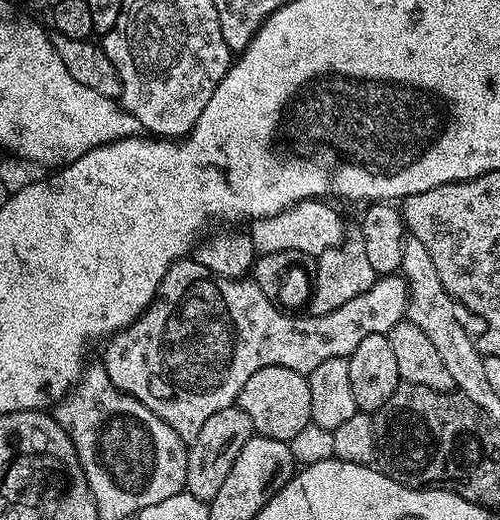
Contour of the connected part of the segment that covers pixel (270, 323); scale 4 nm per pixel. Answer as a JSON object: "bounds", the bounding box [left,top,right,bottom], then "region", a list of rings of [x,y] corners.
{"bounds":[104,256,408,440],"region":[[[190,256],[172,263],[164,272],[164,278],[160,280],[158,290],[155,291],[154,298],[149,306],[129,326],[125,326],[124,329],[118,331],[105,343],[105,346],[107,346],[104,365],[108,372],[108,380],[112,380],[112,384],[116,389],[132,395],[136,400],[140,400],[140,404],[144,404],[152,413],[160,416],[160,420],[167,422],[181,438],[193,440],[196,432],[200,432],[204,420],[208,420],[208,416],[220,412],[220,408],[228,408],[237,403],[238,393],[242,391],[244,384],[248,384],[248,376],[252,376],[252,372],[260,372],[260,368],[268,368],[269,366],[283,366],[284,368],[292,368],[292,372],[300,372],[309,376],[317,366],[324,364],[324,360],[349,358],[350,353],[356,348],[356,344],[360,344],[360,340],[364,340],[364,336],[372,336],[373,334],[389,335],[390,329],[406,318],[408,291],[406,279],[401,276],[379,277],[368,292],[356,296],[356,300],[348,300],[348,304],[344,304],[344,308],[327,314],[305,316],[306,318],[297,318],[299,316],[297,313],[287,312],[285,309],[279,308],[263,287],[260,288],[256,283],[248,281],[245,277],[226,278],[223,275],[214,274],[203,264],[195,262],[193,257]]]}

